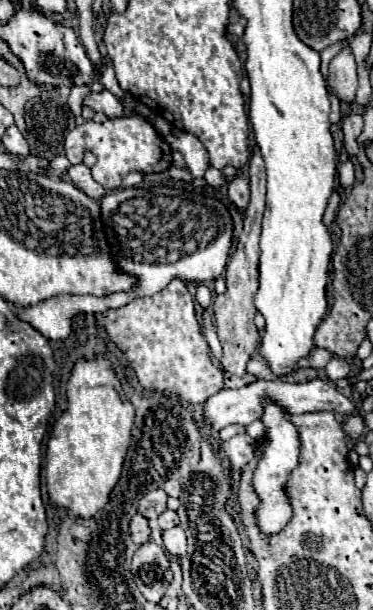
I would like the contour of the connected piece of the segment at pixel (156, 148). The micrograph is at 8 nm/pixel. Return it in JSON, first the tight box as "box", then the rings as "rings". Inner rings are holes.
{"box":[65,114,171,190],"rings":[[[139,114],[107,120],[103,124],[87,120],[85,124],[75,126],[65,135],[65,156],[71,164],[79,164],[83,160],[85,150],[95,152],[97,164],[91,168],[91,172],[93,178],[107,190],[121,188],[121,180],[131,170],[151,174],[169,168],[171,162],[171,146],[165,142],[165,138],[159,136],[153,124],[147,122],[147,118],[139,118]]]}

